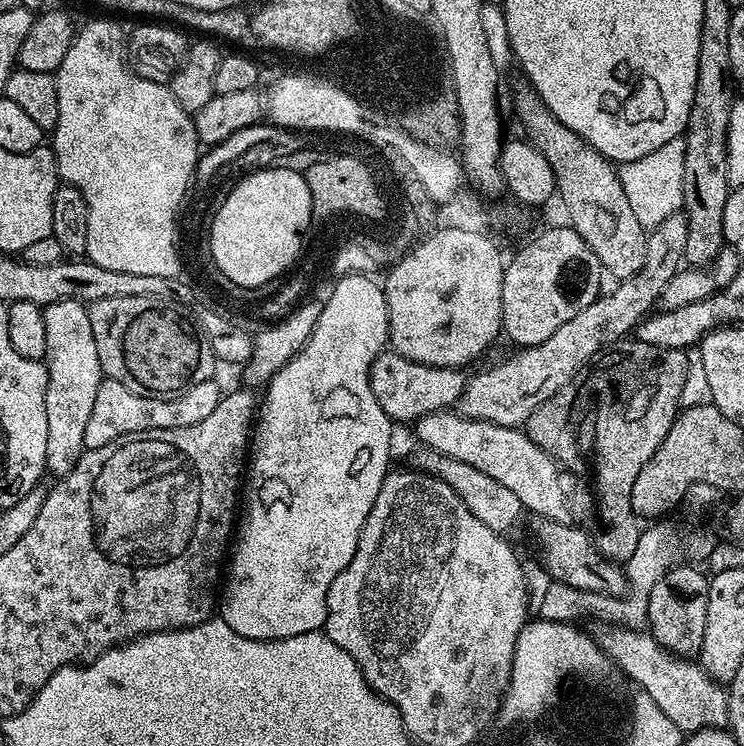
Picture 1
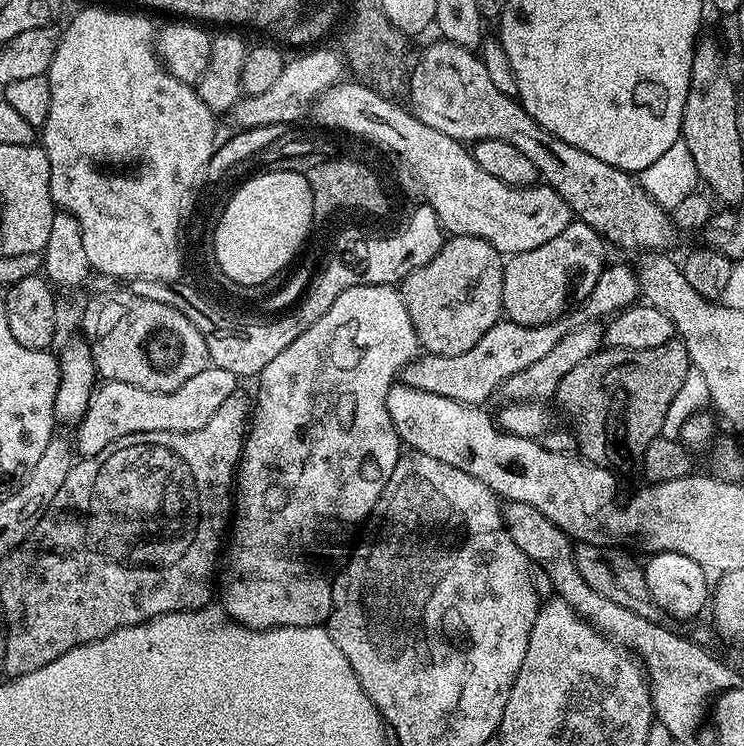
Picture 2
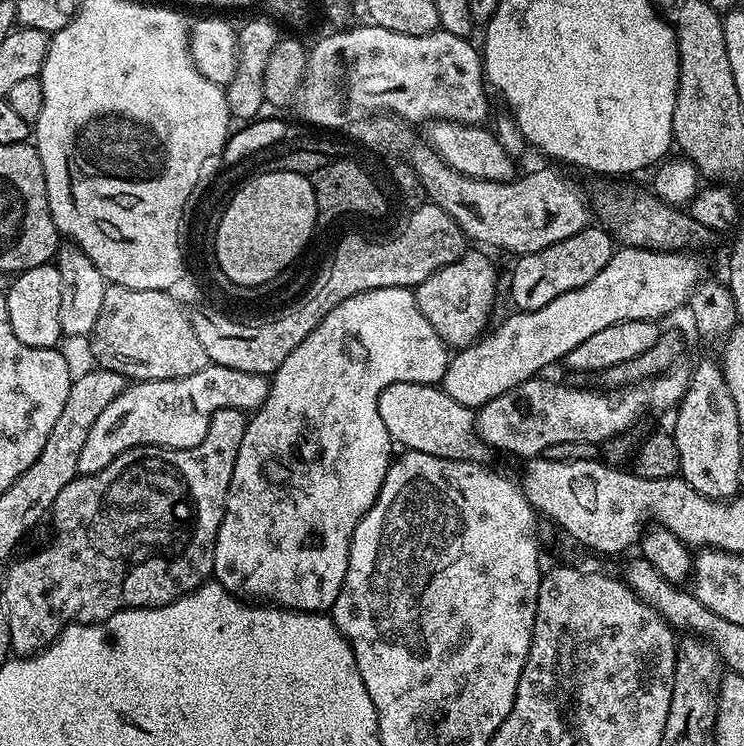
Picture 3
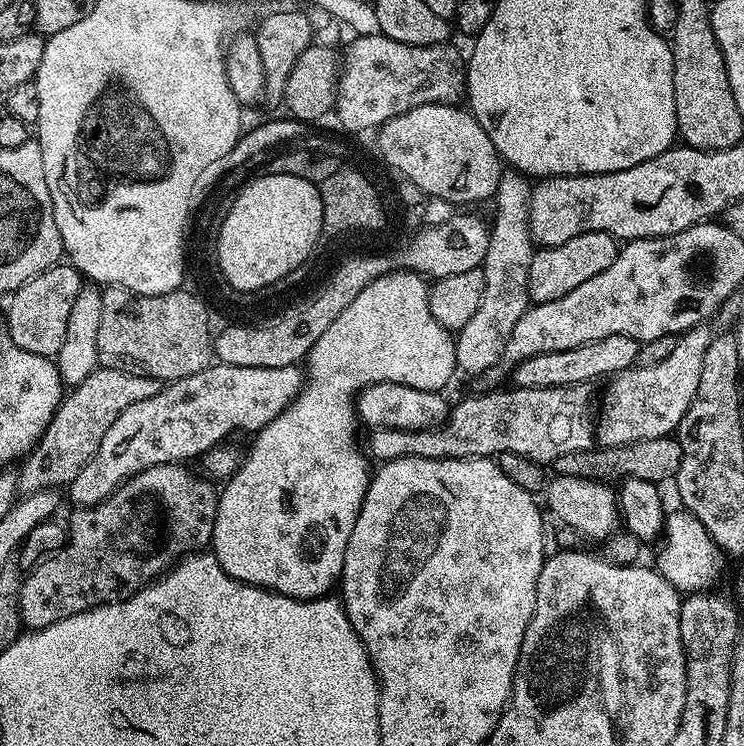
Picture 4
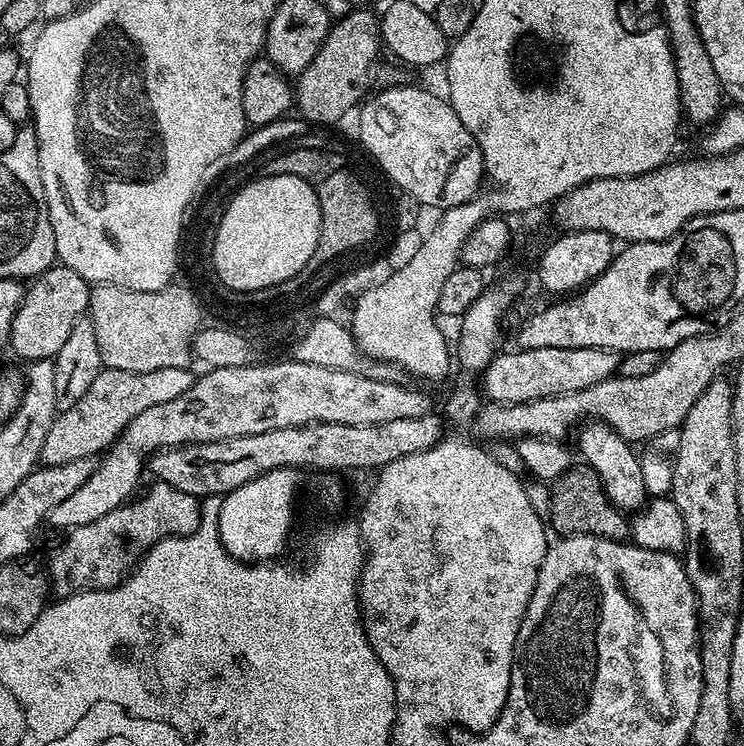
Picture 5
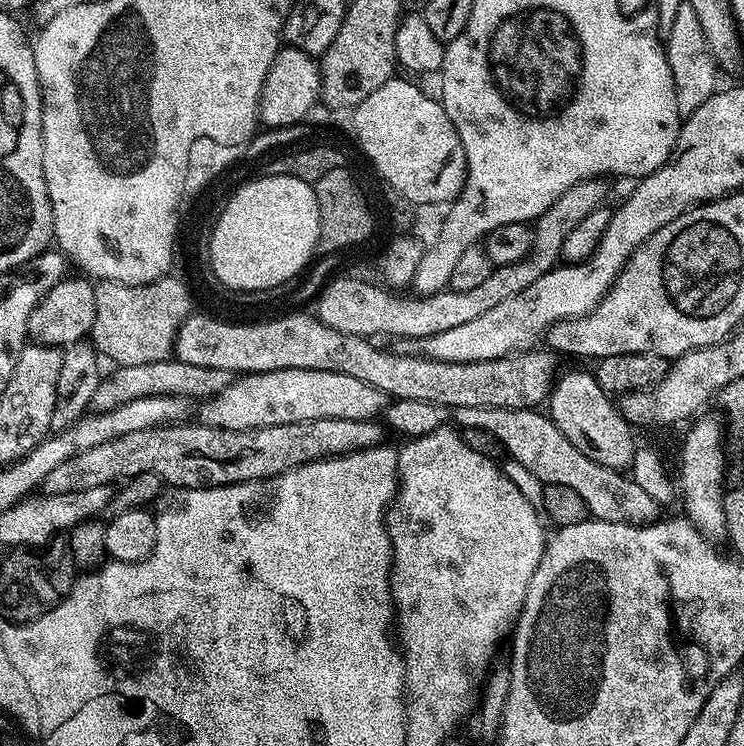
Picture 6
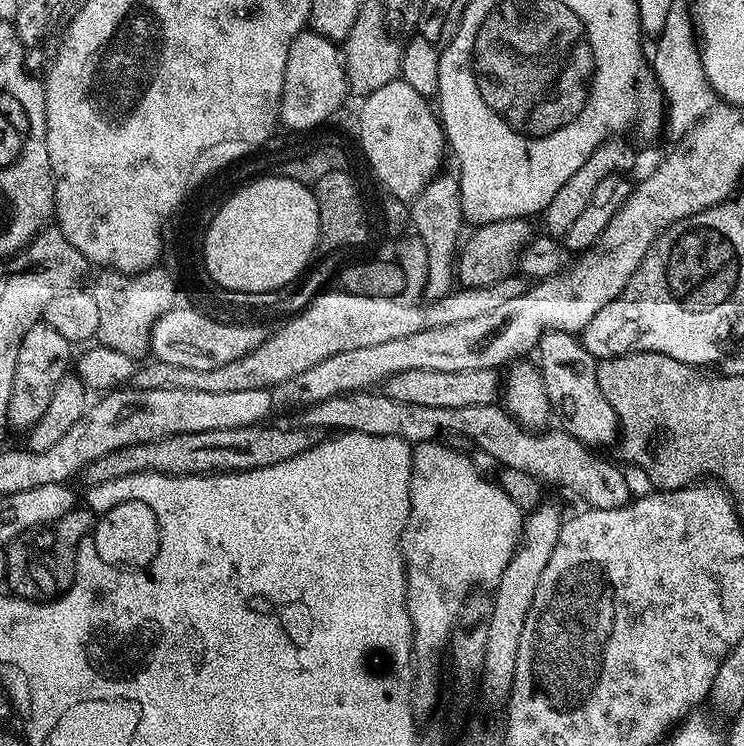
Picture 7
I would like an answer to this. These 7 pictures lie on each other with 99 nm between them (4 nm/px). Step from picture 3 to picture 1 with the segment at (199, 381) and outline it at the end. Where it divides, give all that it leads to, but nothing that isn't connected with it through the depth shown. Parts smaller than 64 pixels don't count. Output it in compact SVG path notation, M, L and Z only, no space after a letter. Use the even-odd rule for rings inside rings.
M101 379L98 394L94 398L94 410L90 410L90 422L86 422L85 449L106 446L106 442L114 442L114 438L122 438L126 434L158 430L159 428L177 428L178 426L194 426L194 422L202 422L218 406L222 389L216 385L215 379L198 382L198 386L190 386L188 392L167 400L153 400L134 394L122 386L122 382Z

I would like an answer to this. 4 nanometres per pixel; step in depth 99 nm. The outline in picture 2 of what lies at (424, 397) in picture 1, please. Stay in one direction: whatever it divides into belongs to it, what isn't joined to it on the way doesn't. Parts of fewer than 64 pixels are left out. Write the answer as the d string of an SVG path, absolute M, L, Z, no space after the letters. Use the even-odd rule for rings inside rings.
M502 318L470 350L463 354L434 356L431 354L417 355L416 359L404 367L402 382L414 390L426 390L426 394L440 394L442 398L454 398L454 402L463 404L483 405L492 395L499 393L507 380L514 378L520 370L534 366L568 333L569 321L561 318L549 324L538 326L522 326L514 321Z

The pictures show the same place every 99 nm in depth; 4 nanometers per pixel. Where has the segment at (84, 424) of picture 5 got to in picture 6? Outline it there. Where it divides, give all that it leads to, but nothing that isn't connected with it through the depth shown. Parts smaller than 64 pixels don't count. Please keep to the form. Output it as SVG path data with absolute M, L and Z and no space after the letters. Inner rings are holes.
M175 358L159 360L158 362L146 362L142 366L126 366L125 368L117 367L116 372L107 373L106 378L101 379L98 390L94 390L94 398L92 399L92 408L98 412L109 412L118 406L122 406L126 402L134 402L138 398L146 398L147 396L187 396L193 401L199 402L207 396L212 398L219 397L222 390L226 390L226 386L230 386L234 379L233 373L226 370L214 370L214 366L190 366L190 362L182 362Z

